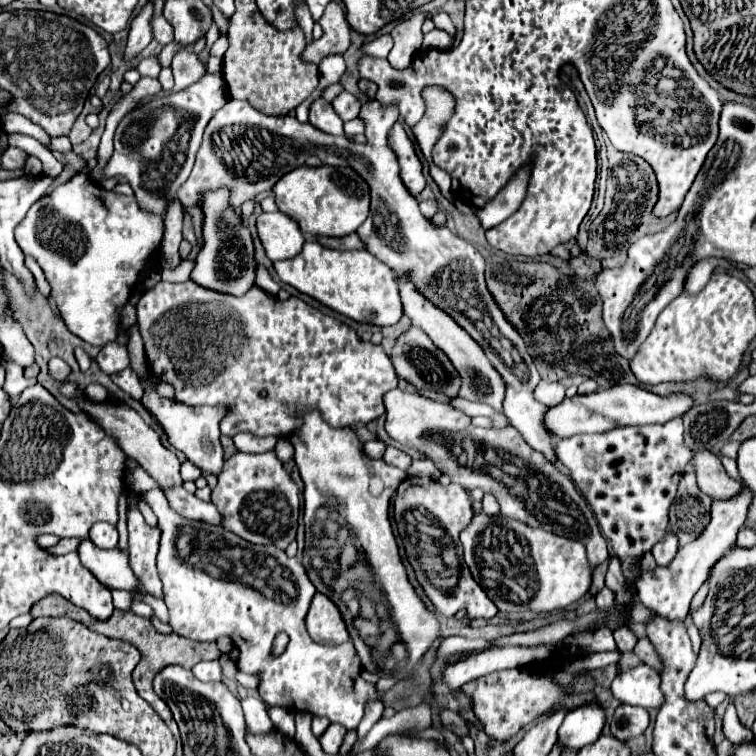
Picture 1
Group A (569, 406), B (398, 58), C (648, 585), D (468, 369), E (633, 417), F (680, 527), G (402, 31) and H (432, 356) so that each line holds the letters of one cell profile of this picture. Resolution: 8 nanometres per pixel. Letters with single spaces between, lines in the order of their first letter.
A E
B G
C
D
F
H

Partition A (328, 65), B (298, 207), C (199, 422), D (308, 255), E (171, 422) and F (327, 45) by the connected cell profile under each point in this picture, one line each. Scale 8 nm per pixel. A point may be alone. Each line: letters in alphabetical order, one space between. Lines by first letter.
A
B
C E
D
F

